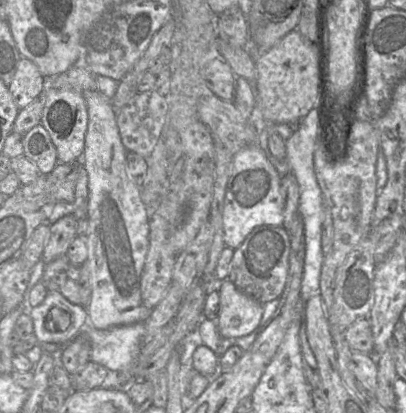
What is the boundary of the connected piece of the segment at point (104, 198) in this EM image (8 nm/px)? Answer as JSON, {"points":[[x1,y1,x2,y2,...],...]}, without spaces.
{"points":[[85,90,82,93,88,111,88,128,82,164,88,173,88,229,86,263,90,270,91,298,87,305,89,324,106,330,112,327,145,322,151,309,144,306,141,297,141,275,150,244,148,215,140,197,140,188,129,178,126,167,126,153,119,134,116,116,111,103,99,90]]}

